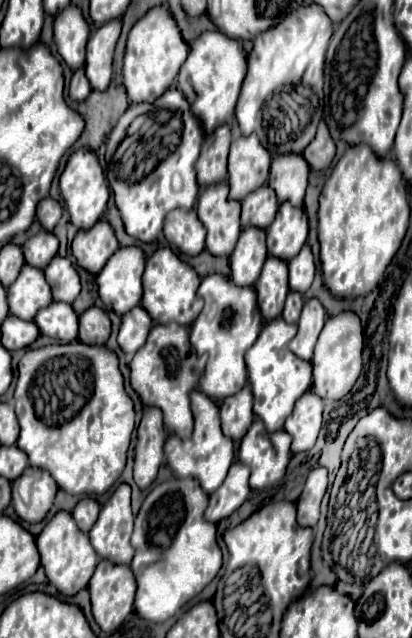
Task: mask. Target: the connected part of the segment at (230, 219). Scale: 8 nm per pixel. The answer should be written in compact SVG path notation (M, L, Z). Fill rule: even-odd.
M228 184L208 186L198 198L198 218L208 230L206 250L212 256L230 256L240 228L240 202L228 198Z

